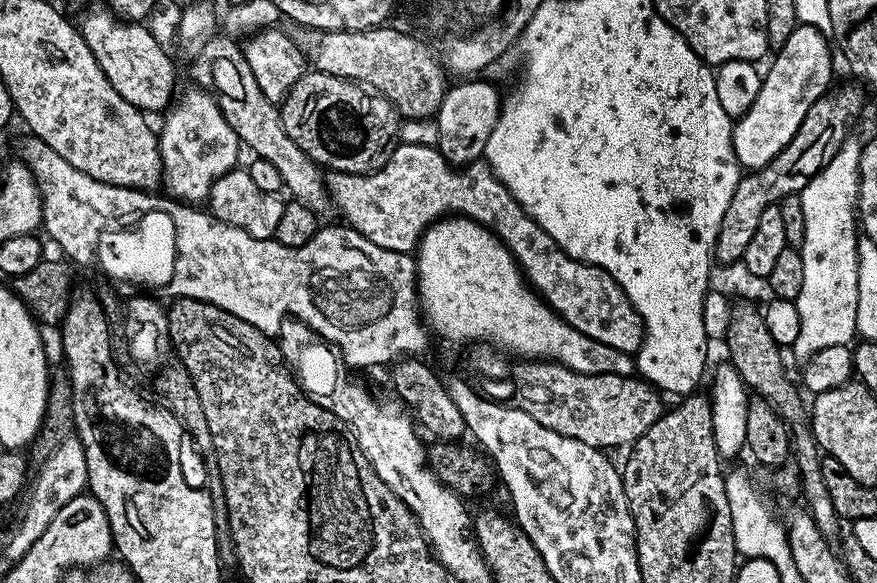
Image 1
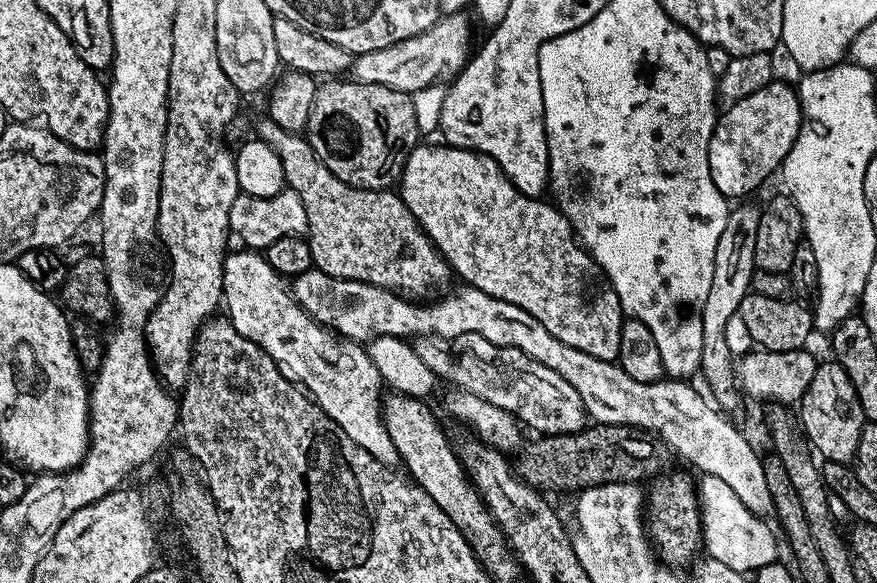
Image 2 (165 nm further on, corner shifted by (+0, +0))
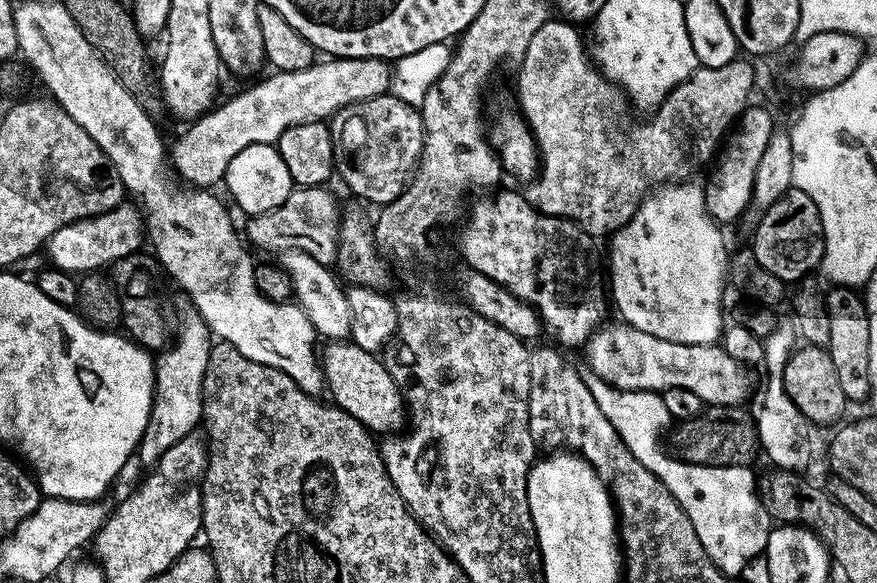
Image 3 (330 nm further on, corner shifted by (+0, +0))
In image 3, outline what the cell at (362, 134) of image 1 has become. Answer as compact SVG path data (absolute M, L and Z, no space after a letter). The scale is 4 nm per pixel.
M385 94L340 109L335 116L331 117L330 127L336 155L335 171L348 183L349 190L354 195L376 204L375 206L394 202L394 198L398 198L398 194L404 192L404 185L411 180L424 149L424 123L419 111L396 95Z

